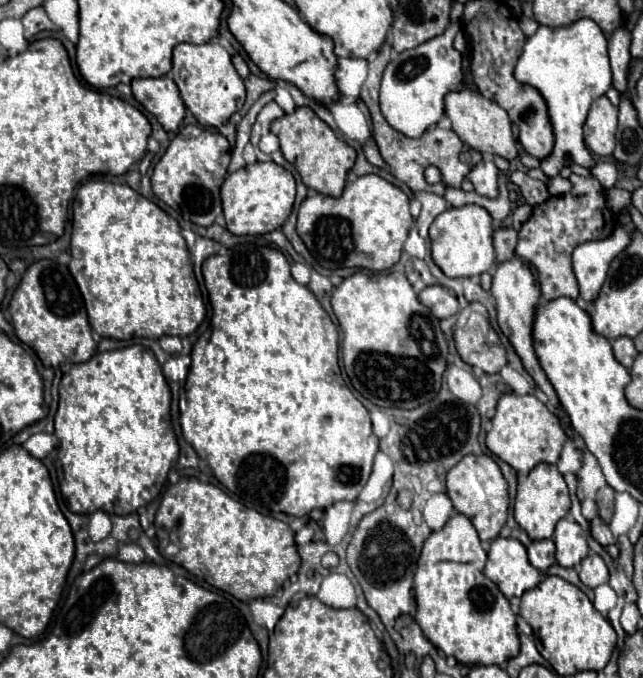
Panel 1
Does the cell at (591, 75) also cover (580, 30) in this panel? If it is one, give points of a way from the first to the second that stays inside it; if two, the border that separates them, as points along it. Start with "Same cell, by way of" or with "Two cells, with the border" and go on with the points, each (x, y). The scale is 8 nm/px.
Same cell, by way of (594, 49)

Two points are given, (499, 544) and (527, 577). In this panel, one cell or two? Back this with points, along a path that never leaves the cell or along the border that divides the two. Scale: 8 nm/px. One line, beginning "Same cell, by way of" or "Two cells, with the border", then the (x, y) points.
Same cell, by way of (507, 560), (524, 579)

